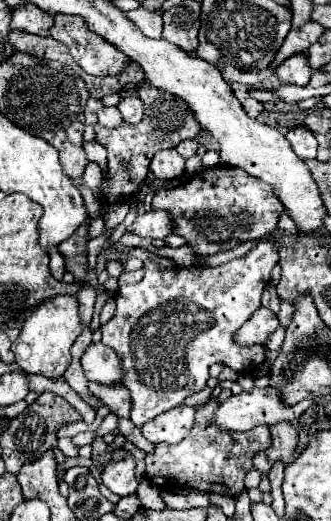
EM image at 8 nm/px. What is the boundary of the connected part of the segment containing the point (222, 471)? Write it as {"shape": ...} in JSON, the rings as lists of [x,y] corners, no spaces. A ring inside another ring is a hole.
{"shape":[[[209,400],[195,410],[195,424],[189,436],[179,444],[155,444],[151,454],[145,454],[145,474],[155,486],[173,488],[189,486],[201,492],[217,492],[225,496],[237,496],[245,490],[243,478],[253,468],[253,456],[259,450],[271,446],[271,434],[267,426],[257,426],[247,432],[225,430],[213,422],[213,414],[219,408],[219,400]]]}

